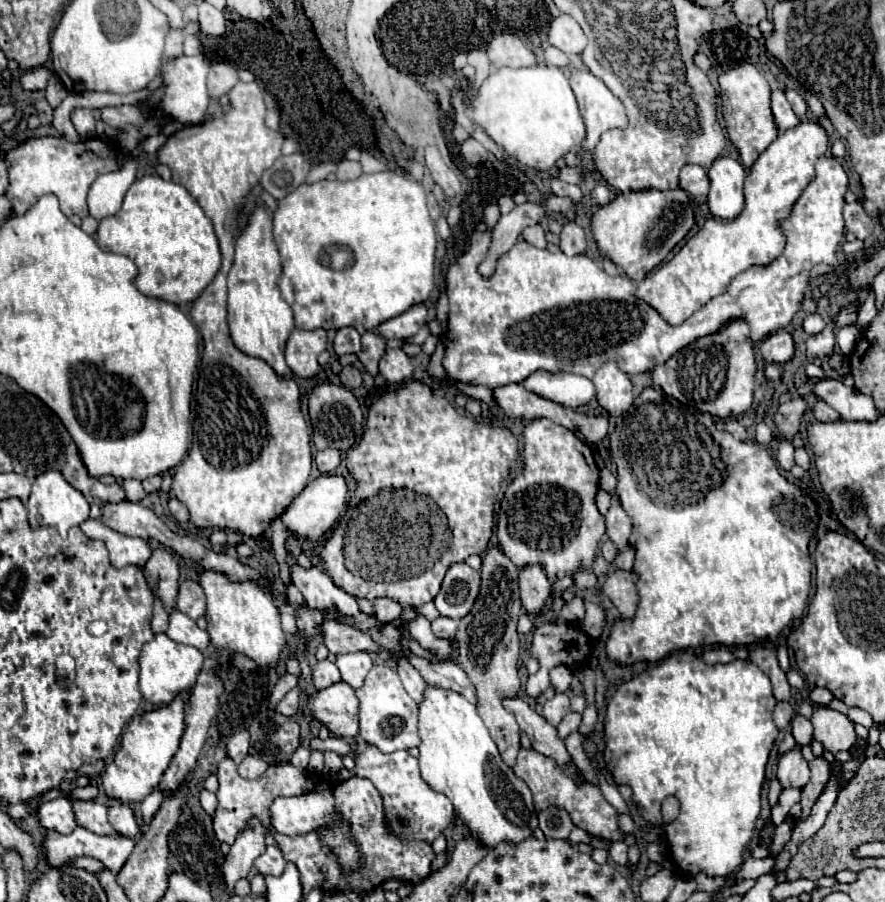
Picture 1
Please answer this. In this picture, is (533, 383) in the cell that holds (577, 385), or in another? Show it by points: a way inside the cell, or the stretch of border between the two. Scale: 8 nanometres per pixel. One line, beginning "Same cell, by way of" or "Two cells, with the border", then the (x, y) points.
Same cell, by way of (544, 384)

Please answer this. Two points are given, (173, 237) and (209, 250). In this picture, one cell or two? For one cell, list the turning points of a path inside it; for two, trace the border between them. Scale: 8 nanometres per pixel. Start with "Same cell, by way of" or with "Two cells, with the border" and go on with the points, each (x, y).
Same cell, by way of (207, 253)

